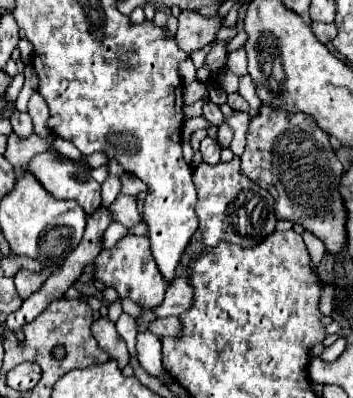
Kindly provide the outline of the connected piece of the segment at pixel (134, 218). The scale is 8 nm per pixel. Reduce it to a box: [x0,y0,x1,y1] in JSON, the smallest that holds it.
[109,194,143,228]

